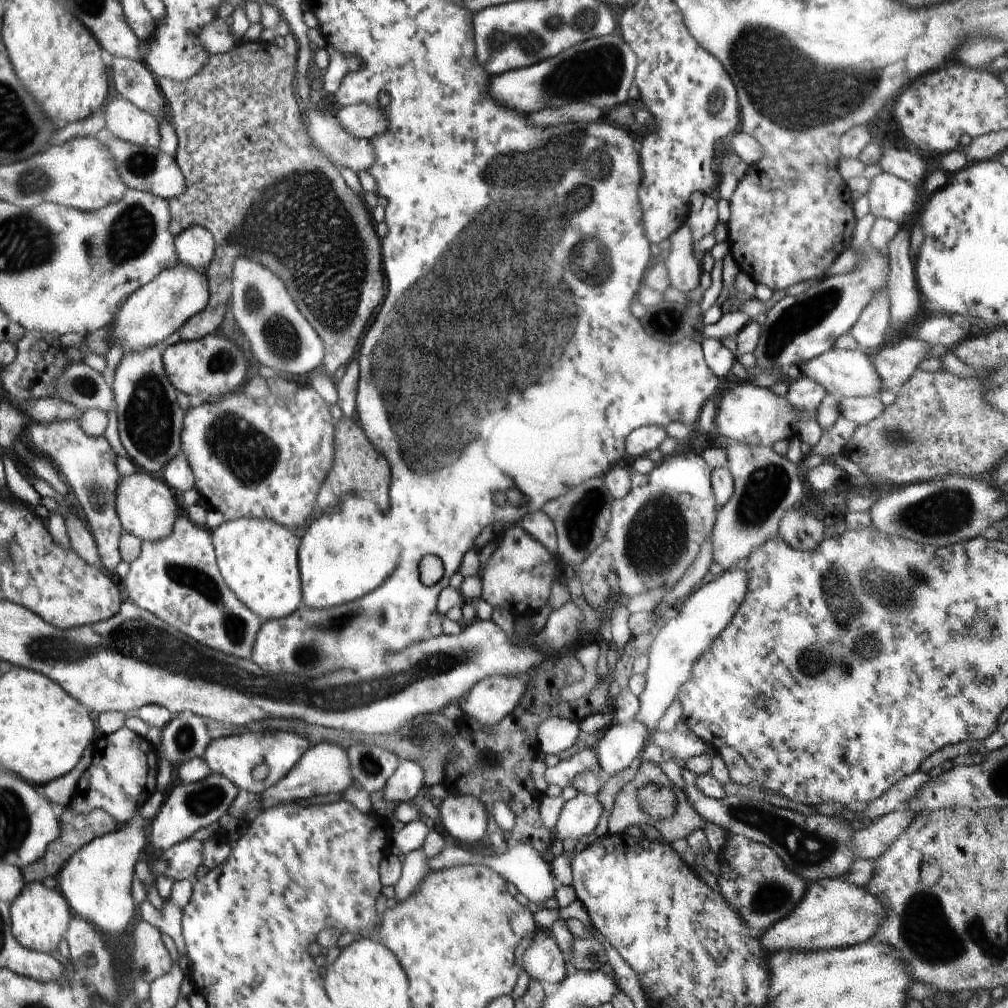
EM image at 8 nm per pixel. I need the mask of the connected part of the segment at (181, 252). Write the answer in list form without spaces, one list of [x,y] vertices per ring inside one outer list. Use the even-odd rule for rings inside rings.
[[[200,225],[183,230],[174,237],[174,244],[178,262],[200,272],[204,271],[213,259],[215,251],[213,236]]]

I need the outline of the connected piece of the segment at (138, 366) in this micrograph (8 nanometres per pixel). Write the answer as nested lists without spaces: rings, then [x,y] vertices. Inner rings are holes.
[[[155,345],[141,353],[130,353],[123,356],[115,371],[115,377],[110,383],[111,391],[115,396],[120,442],[134,464],[146,472],[160,472],[179,454],[181,449],[181,430],[185,410],[177,403],[178,392],[164,370],[161,354],[162,348]]]

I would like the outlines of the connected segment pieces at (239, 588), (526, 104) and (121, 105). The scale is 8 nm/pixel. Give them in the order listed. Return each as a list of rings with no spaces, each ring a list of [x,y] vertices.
[[[247,518],[224,521],[210,533],[220,574],[246,608],[255,612],[262,622],[284,618],[298,610],[302,604],[302,589],[298,564],[300,540],[295,533],[268,519]]]
[[[612,33],[589,38],[538,64],[493,75],[487,93],[497,105],[521,115],[573,102],[590,103],[609,111],[628,100],[636,67],[637,58],[630,45]]]
[[[116,97],[102,110],[105,128],[123,141],[143,147],[158,147],[161,141],[159,121],[153,114],[122,97]]]

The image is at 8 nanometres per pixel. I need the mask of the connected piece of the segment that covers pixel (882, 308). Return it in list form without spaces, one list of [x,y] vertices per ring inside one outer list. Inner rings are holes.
[[[888,285],[875,290],[876,298],[870,299],[859,314],[858,320],[850,330],[862,352],[871,355],[884,345],[886,334],[889,334],[889,316],[891,298]]]

